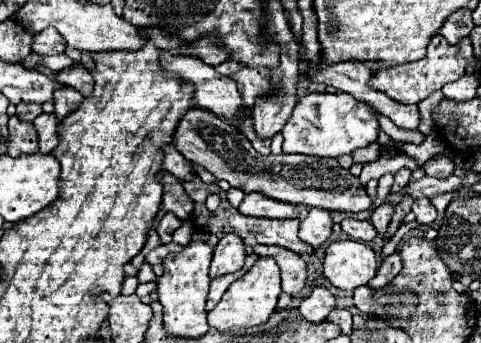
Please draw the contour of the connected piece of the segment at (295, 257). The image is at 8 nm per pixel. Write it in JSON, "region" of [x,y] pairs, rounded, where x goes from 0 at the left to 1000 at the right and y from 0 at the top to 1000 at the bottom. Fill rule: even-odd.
{"region":[[[528,717],[528,741],[565,746],[586,787],[586,845],[615,863],[636,822],[636,764],[624,741],[595,729],[586,717]]]}

